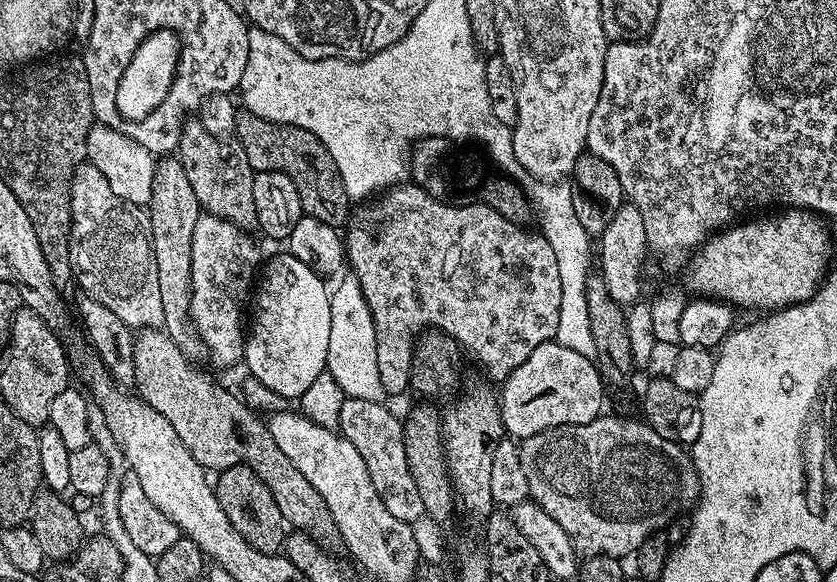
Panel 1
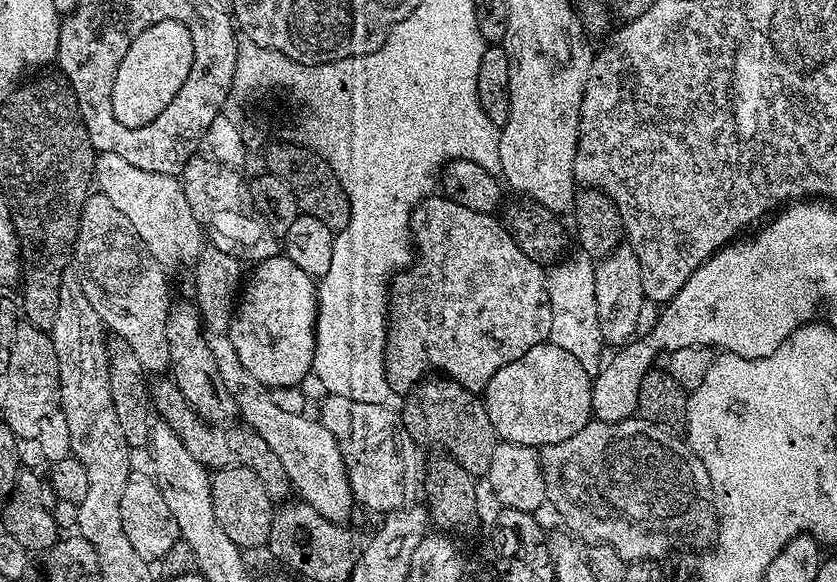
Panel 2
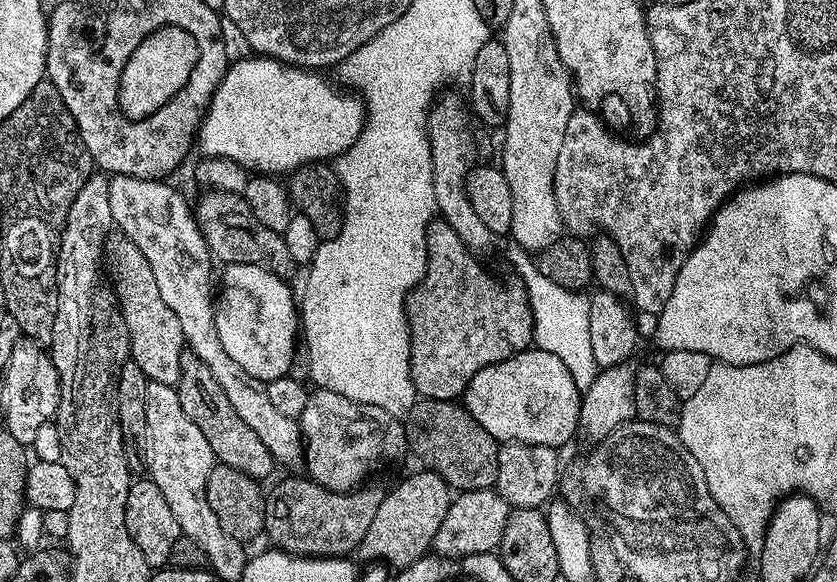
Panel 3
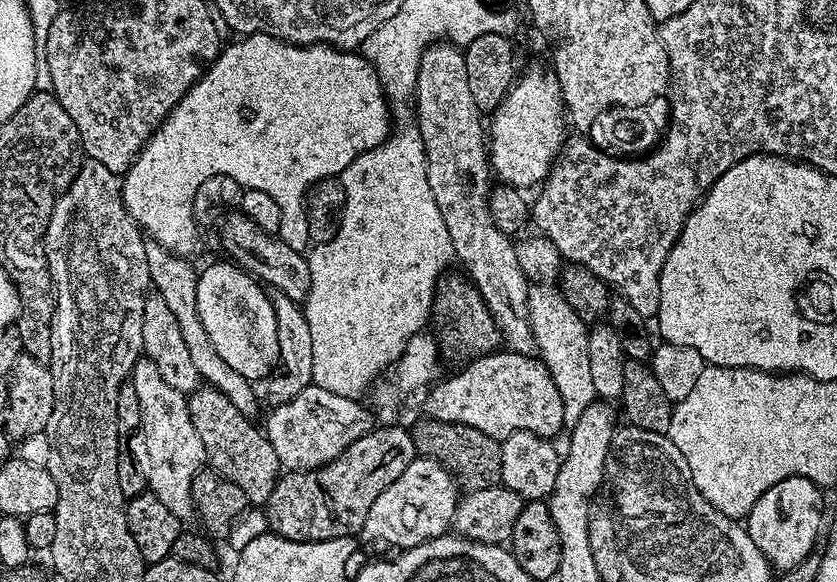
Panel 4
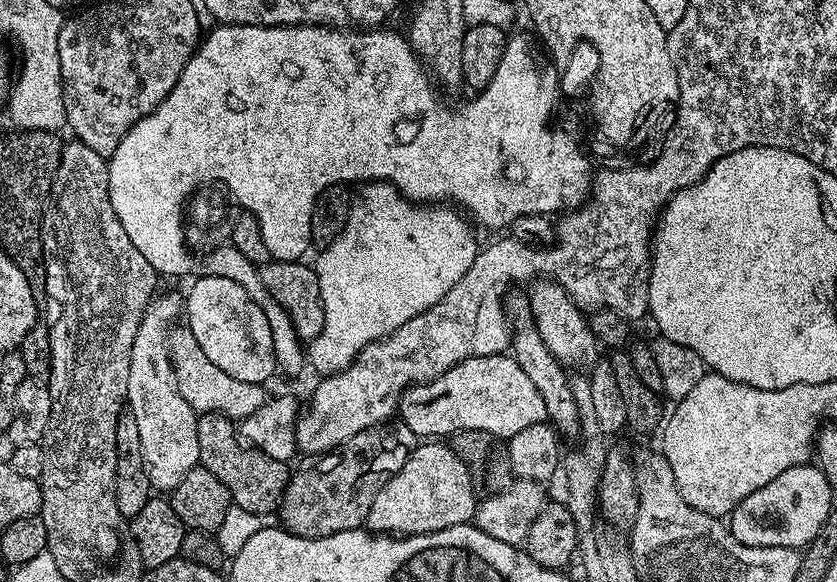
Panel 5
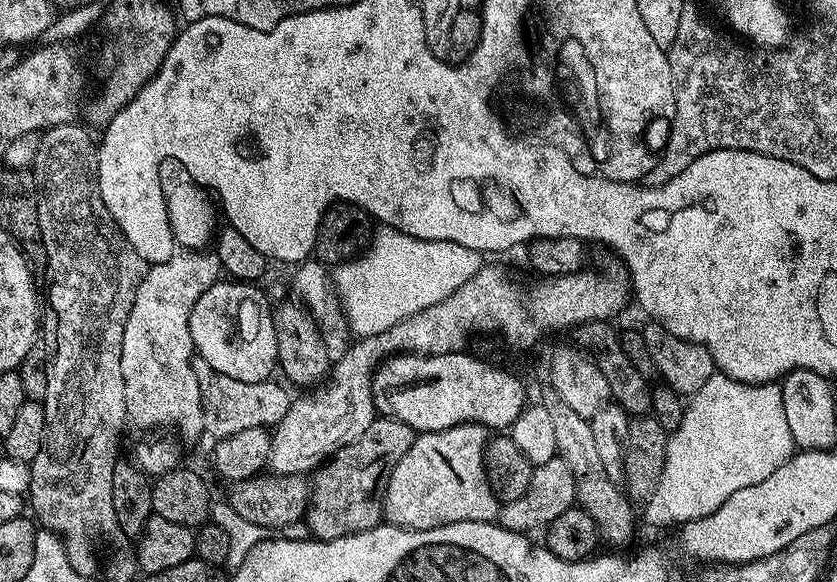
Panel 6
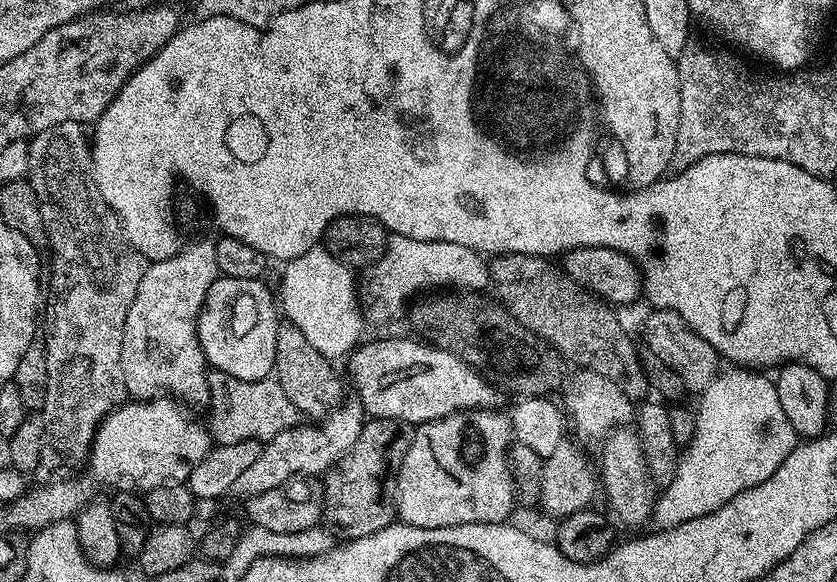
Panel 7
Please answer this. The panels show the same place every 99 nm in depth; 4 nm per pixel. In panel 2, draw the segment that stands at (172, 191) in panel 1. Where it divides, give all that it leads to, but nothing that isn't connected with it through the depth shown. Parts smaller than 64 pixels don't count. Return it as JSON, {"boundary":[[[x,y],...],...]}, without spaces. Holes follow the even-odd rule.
{"boundary":[[[173,303],[168,309],[166,322],[166,346],[170,350],[171,379],[182,390],[182,398],[186,398],[188,407],[194,409],[199,416],[213,426],[224,426],[237,419],[234,398],[230,398],[230,390],[222,383],[222,374],[218,370],[218,362],[214,362],[214,350],[210,350],[205,325],[195,303]]]}

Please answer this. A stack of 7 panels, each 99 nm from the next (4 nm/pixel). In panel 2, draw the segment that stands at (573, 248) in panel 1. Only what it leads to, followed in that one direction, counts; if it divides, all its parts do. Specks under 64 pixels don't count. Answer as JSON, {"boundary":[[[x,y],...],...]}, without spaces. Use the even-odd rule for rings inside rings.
{"boundary":[[[577,251],[575,255],[569,260],[564,258],[553,263],[547,273],[548,297],[552,307],[550,340],[566,350],[566,354],[578,358],[582,370],[586,370],[586,374],[593,377],[600,373],[602,357],[606,352],[604,339],[598,330],[598,302],[594,298],[596,264],[585,252]]]}

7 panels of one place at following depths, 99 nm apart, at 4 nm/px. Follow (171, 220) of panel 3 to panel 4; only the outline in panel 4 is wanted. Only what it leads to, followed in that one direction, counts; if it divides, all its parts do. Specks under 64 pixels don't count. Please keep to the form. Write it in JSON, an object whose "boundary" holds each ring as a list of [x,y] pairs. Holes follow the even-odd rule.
{"boundary":[[[156,242],[148,244],[146,258],[152,279],[151,287],[159,296],[166,298],[166,306],[170,306],[174,318],[178,318],[178,327],[182,329],[182,338],[189,350],[190,362],[194,362],[194,370],[198,370],[201,381],[207,382],[222,394],[226,394],[226,398],[230,398],[230,402],[234,402],[234,406],[238,406],[238,410],[242,410],[244,416],[255,417],[254,414],[259,410],[260,404],[256,401],[255,390],[252,389],[255,388],[253,381],[242,378],[242,374],[238,374],[238,370],[230,370],[230,366],[226,366],[226,362],[222,362],[218,350],[214,350],[214,346],[210,346],[210,338],[206,338],[206,328],[202,326],[202,318],[198,318],[196,313],[197,269],[195,267],[192,269],[185,257],[169,252]]]}

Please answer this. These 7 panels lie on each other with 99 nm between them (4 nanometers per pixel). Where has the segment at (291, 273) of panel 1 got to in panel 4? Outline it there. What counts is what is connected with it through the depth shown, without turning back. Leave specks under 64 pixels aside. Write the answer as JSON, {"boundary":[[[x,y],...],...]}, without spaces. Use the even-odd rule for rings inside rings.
{"boundary":[[[235,262],[227,263],[208,264],[204,269],[199,269],[196,277],[196,313],[198,318],[202,318],[202,326],[206,328],[206,338],[210,338],[210,346],[218,350],[222,362],[226,362],[230,370],[238,370],[242,378],[264,382],[277,371],[280,364],[277,323],[273,320],[270,298],[265,285],[251,272],[244,271]]]}

